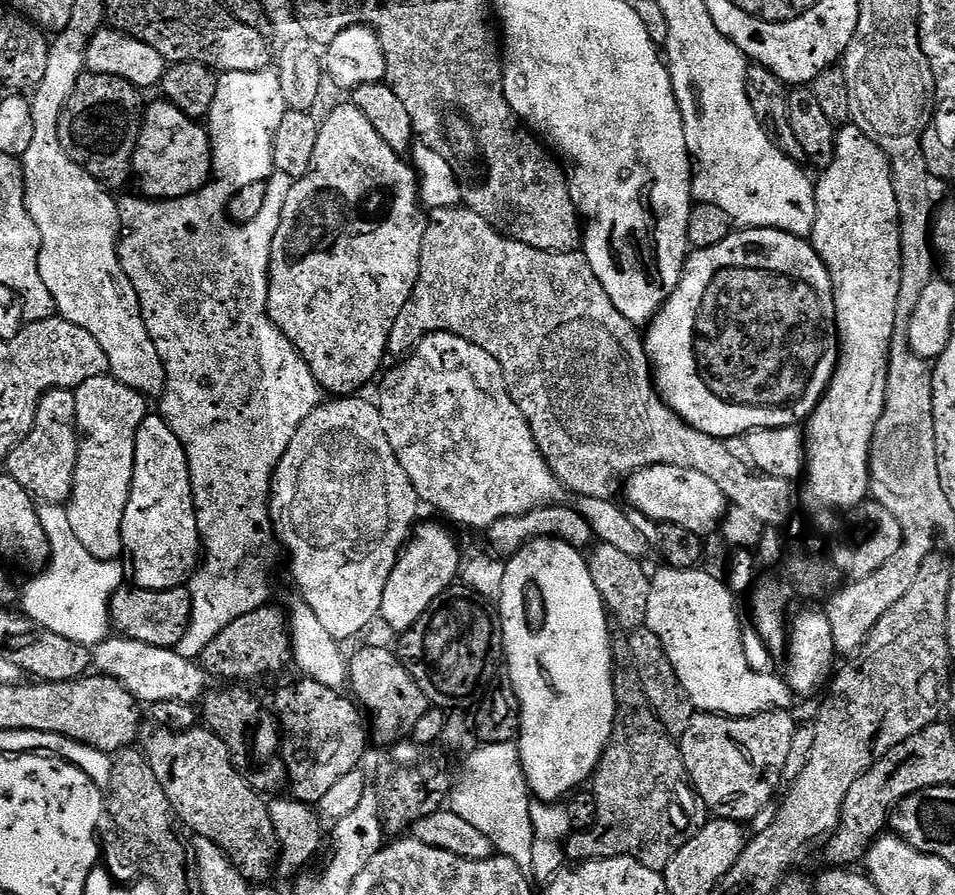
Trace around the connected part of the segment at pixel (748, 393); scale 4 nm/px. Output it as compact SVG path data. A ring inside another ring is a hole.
M745 228L733 231L718 246L695 250L684 262L684 272L672 297L647 325L646 347L648 359L654 369L654 383L665 404L684 421L688 427L717 438L743 437L758 428L791 428L800 426L812 415L823 398L836 363L840 357L840 335L836 332L836 307L832 279L822 258L812 249L807 239L791 236L773 228Z

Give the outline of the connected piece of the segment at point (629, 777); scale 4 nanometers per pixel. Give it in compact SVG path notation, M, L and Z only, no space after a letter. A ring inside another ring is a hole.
M613 639L612 662L616 725L600 759L600 766L590 781L590 791L597 802L596 824L591 831L577 832L568 837L566 856L572 862L629 856L642 866L663 870L668 867L670 858L674 858L674 854L678 854L678 850L686 846L686 842L690 842L694 834L702 831L710 819L710 813L700 801L696 789L688 779L687 772L684 771L679 743L665 732L656 715L652 713L652 707L646 702L642 682L638 682L638 674L630 658L627 639Z

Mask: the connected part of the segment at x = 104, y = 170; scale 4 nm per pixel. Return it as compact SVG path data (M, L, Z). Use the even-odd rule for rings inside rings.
M88 72L74 86L58 122L58 138L64 153L109 190L122 187L133 175L132 156L146 111L146 100L140 96L141 89L122 78Z

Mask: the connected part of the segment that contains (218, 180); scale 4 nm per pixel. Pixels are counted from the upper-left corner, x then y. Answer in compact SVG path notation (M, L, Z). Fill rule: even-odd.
M273 69L256 71L250 74L241 74L238 71L221 73L217 77L217 93L214 96L214 105L206 118L206 127L211 138L212 148L212 174L203 188L199 188L194 194L183 196L177 200L157 200L155 202L141 198L139 195L128 196L119 201L120 205L120 265L122 270L130 278L134 290L140 299L142 318L146 322L146 330L158 350L158 358L162 360L162 366L166 372L167 382L164 391L159 397L159 415L174 430L178 442L186 450L188 469L190 470L190 482L192 483L192 497L196 503L196 517L198 518L198 530L202 541L203 564L244 564L244 576L270 576L268 566L268 532L270 536L270 493L272 490L272 476L276 473L278 462L282 454L286 454L286 446L290 446L290 438L310 418L310 414L322 403L322 389L320 383L310 374L310 366L296 352L296 347L285 338L278 329L276 321L268 316L268 267L270 266L270 250L272 249L271 235L260 233L260 226L271 229L274 224L273 217L265 214L259 220L252 220L248 224L233 224L228 219L227 213L230 198L238 194L243 187L265 183L275 173L273 162L274 134L282 123L288 111L285 98L282 95L280 75Z

